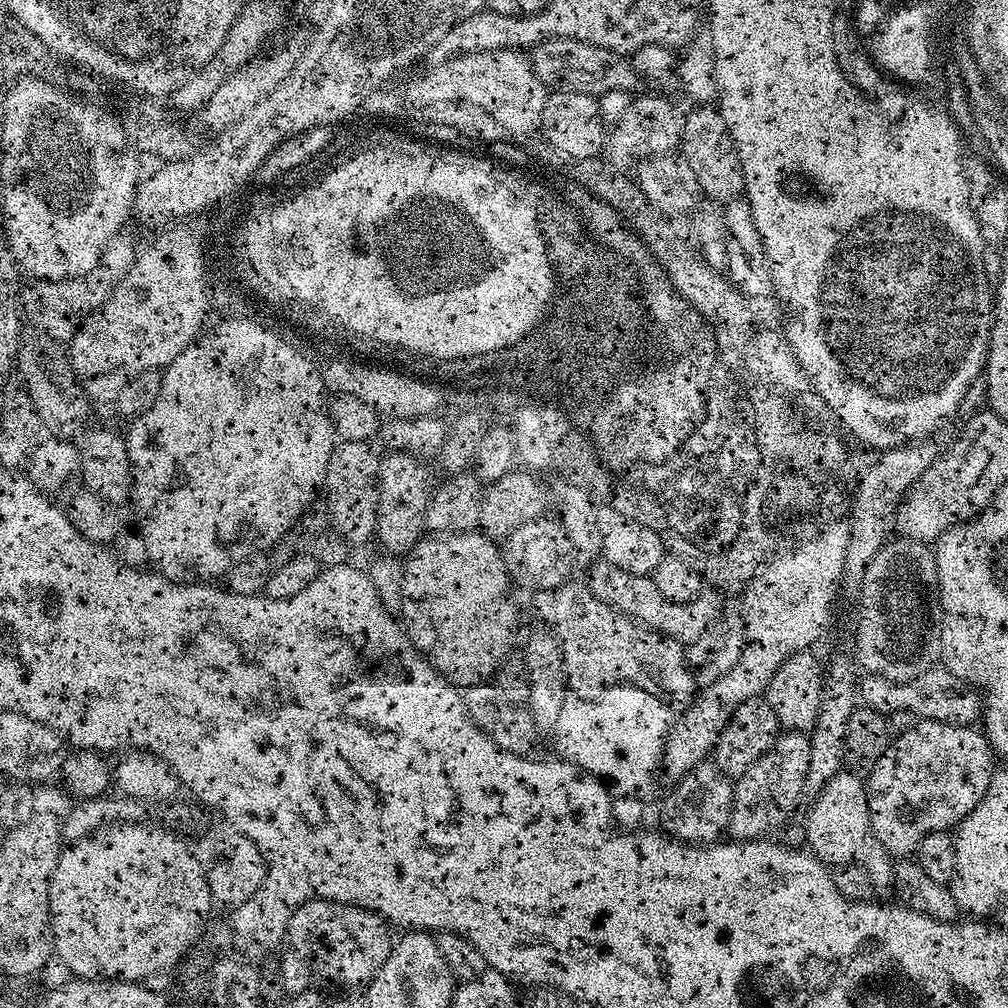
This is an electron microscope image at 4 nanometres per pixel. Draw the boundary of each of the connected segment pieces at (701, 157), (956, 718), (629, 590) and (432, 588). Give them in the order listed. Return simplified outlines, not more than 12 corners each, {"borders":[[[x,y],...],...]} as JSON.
{"borders":[[[720,109],[682,120],[679,151],[707,199],[745,191],[734,138]],[[942,666],[906,682],[858,680],[863,707],[886,717],[975,725],[981,693]],[[603,558],[587,569],[594,598],[642,626],[692,644],[725,611],[702,590],[670,602],[652,576]],[[432,534],[404,560],[402,627],[457,688],[513,651],[497,541]]]}

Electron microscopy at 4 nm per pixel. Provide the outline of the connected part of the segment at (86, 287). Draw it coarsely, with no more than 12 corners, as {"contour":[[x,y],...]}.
{"contour":[[125,230],[98,266],[69,280],[29,279],[23,315],[55,340],[71,341],[134,266]]}

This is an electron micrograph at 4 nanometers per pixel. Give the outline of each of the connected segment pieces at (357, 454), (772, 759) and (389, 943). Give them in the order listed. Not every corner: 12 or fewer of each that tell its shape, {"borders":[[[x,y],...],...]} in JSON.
{"borders":[[[367,440],[333,443],[322,489],[331,531],[376,534],[380,456]],[[807,732],[735,777],[727,835],[759,840],[805,795]],[[292,909],[286,940],[317,977],[364,986],[392,952],[377,912]]]}

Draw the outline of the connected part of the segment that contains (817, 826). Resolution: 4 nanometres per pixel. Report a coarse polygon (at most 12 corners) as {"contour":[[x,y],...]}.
{"contour":[[841,770],[815,793],[804,832],[825,866],[857,864],[892,888],[868,789]]}

